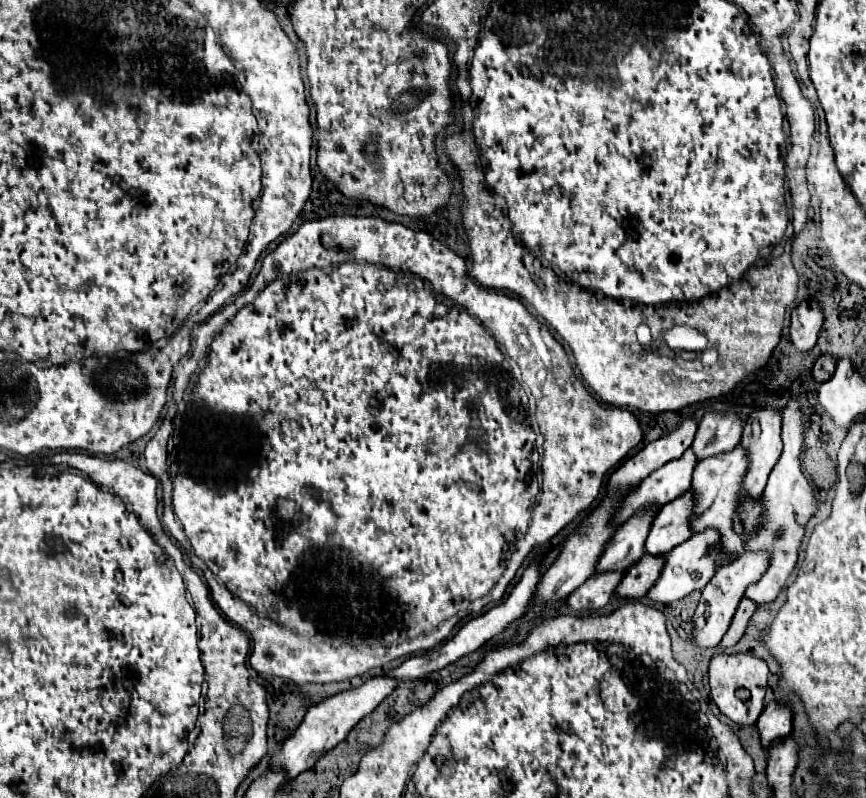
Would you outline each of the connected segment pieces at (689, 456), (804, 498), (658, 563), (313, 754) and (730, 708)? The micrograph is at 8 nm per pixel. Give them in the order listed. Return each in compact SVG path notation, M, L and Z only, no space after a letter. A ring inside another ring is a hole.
M689 448L679 460L667 462L665 466L649 474L649 478L645 478L645 482L641 482L637 490L627 496L625 506L617 512L617 524L623 524L643 506L665 506L667 502L689 490L693 468L697 462L699 460L695 452Z
M789 400L785 410L783 410L783 454L779 458L779 462L773 466L771 474L769 474L769 482L765 488L765 496L763 496L763 504L765 504L765 514L763 514L763 528L759 534L751 536L751 540L745 540L745 550L769 550L773 552L771 558L771 566L769 570L763 574L763 578L759 582L755 582L753 586L749 586L749 590L745 592L747 598L755 600L757 604L769 604L775 602L775 598L779 596L785 580L789 578L789 574L793 572L795 564L797 564L797 552L799 546L803 542L805 536L805 526L807 522L815 516L817 512L817 498L813 494L813 488L807 480L807 476L803 474L801 468L801 452L803 452L803 436L805 436L805 428L807 422L803 420L803 412L801 412L801 402L797 400ZM775 530L783 530L781 538L775 538Z
M643 554L625 574L621 584L617 586L617 594L623 598L643 598L647 590L659 580L661 570L665 566L665 556Z
M387 674L383 676L375 676L371 680L367 680L363 686L359 688L351 688L345 692L339 692L323 702L319 702L317 706L309 708L309 712L305 714L301 726L295 730L295 734L283 744L281 752L273 756L271 760L271 768L273 770L285 770L287 778L295 778L301 772L309 770L325 752L329 752L335 744L339 744L341 740L345 740L345 736L349 734L349 730L367 714L371 714L393 690L397 688L397 682L393 678L387 678Z
M751 652L745 654L715 654L709 662L709 684L711 684L711 698L719 706L719 710L729 716L735 724L751 726L757 722L759 714L763 712L763 698L767 688L769 668L765 660L753 656Z

